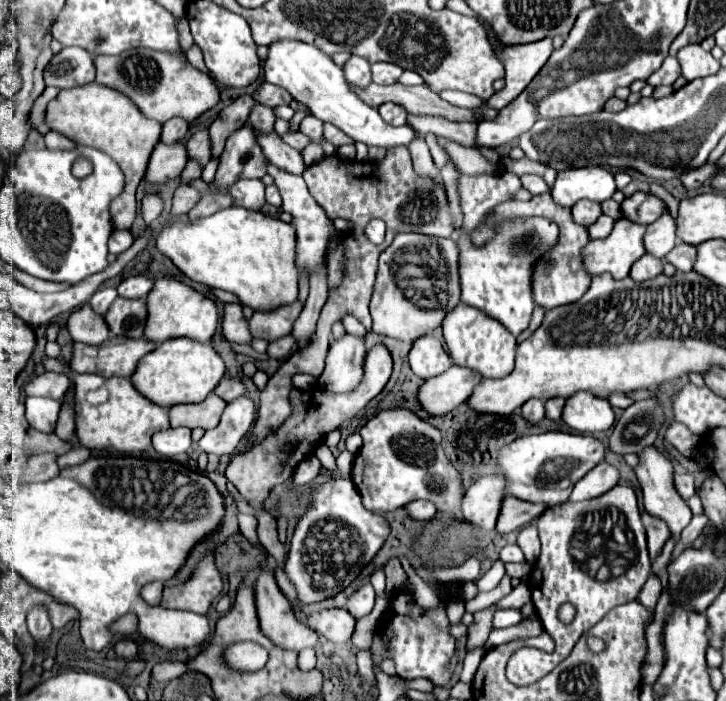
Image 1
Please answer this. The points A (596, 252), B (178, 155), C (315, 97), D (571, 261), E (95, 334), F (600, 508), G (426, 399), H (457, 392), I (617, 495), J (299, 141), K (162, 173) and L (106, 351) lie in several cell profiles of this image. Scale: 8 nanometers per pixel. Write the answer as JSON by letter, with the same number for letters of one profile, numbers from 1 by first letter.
{"A":1,"B":2,"C":3,"D":4,"E":5,"F":6,"G":7,"H":7,"I":6,"J":8,"K":2,"L":9}

